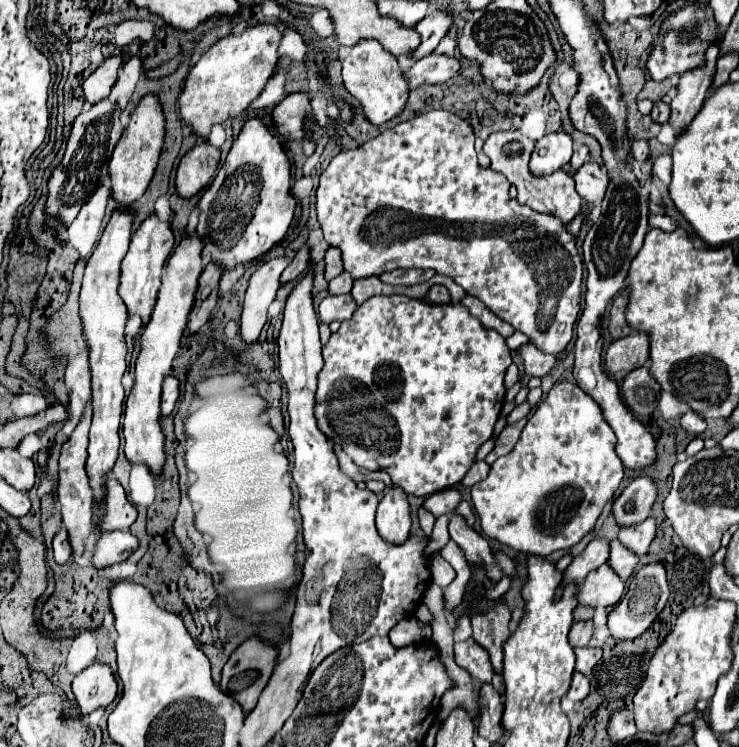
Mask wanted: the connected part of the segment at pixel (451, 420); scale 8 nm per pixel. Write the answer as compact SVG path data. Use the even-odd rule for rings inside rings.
M390 295L390 297L372 297L366 303L362 303L354 315L348 321L342 321L340 329L330 335L330 341L322 347L324 355L324 367L318 373L318 391L316 391L316 407L314 415L318 421L318 429L332 441L338 443L344 453L362 469L386 471L394 485L402 487L406 493L426 497L430 493L442 491L446 487L452 487L454 483L462 481L470 465L474 463L474 455L478 447L490 439L494 423L498 421L502 403L504 403L504 373L508 365L512 365L510 349L504 343L504 337L492 329L482 327L482 323L470 315L470 311L464 305L434 305L424 303L418 299L410 299L406 295Z

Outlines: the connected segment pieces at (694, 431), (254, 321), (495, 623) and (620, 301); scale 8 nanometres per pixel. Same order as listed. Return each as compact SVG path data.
M686 411L680 419L680 427L690 435L700 435L706 429L706 421L702 421L702 417L696 417L696 413Z
M278 257L266 261L258 271L250 277L248 291L244 297L242 317L240 317L240 337L244 343L254 343L266 323L268 305L274 301L276 291L280 289L280 273L288 265L288 259Z
M498 605L498 609L490 609L484 615L474 613L472 617L474 639L490 653L490 661L494 671L502 669L502 645L510 637L510 611L506 605Z
M618 295L612 303L612 309L610 309L610 323L608 323L608 331L612 335L612 339L620 339L620 337L626 337L632 333L632 329L628 329L628 323L624 319L624 309L626 309L626 303L628 303L628 297Z

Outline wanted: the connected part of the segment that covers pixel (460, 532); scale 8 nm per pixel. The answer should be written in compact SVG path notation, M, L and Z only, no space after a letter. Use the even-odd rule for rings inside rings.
M452 513L450 523L448 523L448 531L450 531L450 539L460 545L460 549L466 553L466 559L470 563L486 565L490 579L500 581L502 571L500 571L500 567L496 565L496 561L492 557L488 541L480 533L476 533L472 527L468 527L464 517L460 517L458 513Z

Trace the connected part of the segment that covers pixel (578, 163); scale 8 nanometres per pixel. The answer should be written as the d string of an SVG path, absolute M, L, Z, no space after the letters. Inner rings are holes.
M576 145L574 155L572 155L572 159L570 159L570 169L572 169L572 171L580 169L588 159L590 159L590 155L588 155L588 147L586 147L586 145Z

